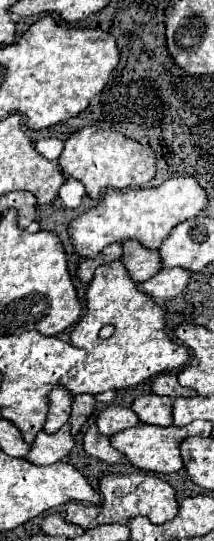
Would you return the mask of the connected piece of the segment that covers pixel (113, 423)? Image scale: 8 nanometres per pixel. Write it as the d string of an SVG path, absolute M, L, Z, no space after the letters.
M112 404L108 408L104 408L100 414L98 414L98 420L96 420L96 426L100 430L100 434L104 436L112 436L124 428L132 428L138 424L138 418L134 414L134 410L130 408L120 408L118 404Z

